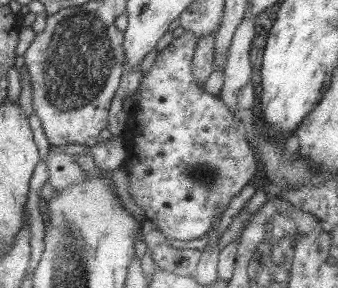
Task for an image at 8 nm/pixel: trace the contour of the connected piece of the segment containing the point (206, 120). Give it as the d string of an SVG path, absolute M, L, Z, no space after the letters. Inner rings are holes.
M184 31L180 36L173 38L169 45L161 50L156 55L155 60L151 63L148 73L139 80L138 85L138 99L134 103L134 107L130 109L130 114L127 115L127 124L124 130L124 139L126 140L125 148L127 152L126 159L124 160L124 168L126 168L126 178L128 178L128 196L132 198L132 202L136 202L136 206L139 206L145 212L145 218L151 220L156 228L167 237L169 240L194 240L194 238L200 238L204 236L209 228L213 225L214 218L224 212L228 203L234 196L246 186L246 182L252 178L252 174L256 173L256 160L252 156L252 150L248 148L246 140L244 140L244 134L237 120L234 120L232 114L230 114L229 108L222 103L219 98L214 98L214 95L208 96L204 90L203 85L194 80L193 75L193 54L197 46L197 36L194 33Z

